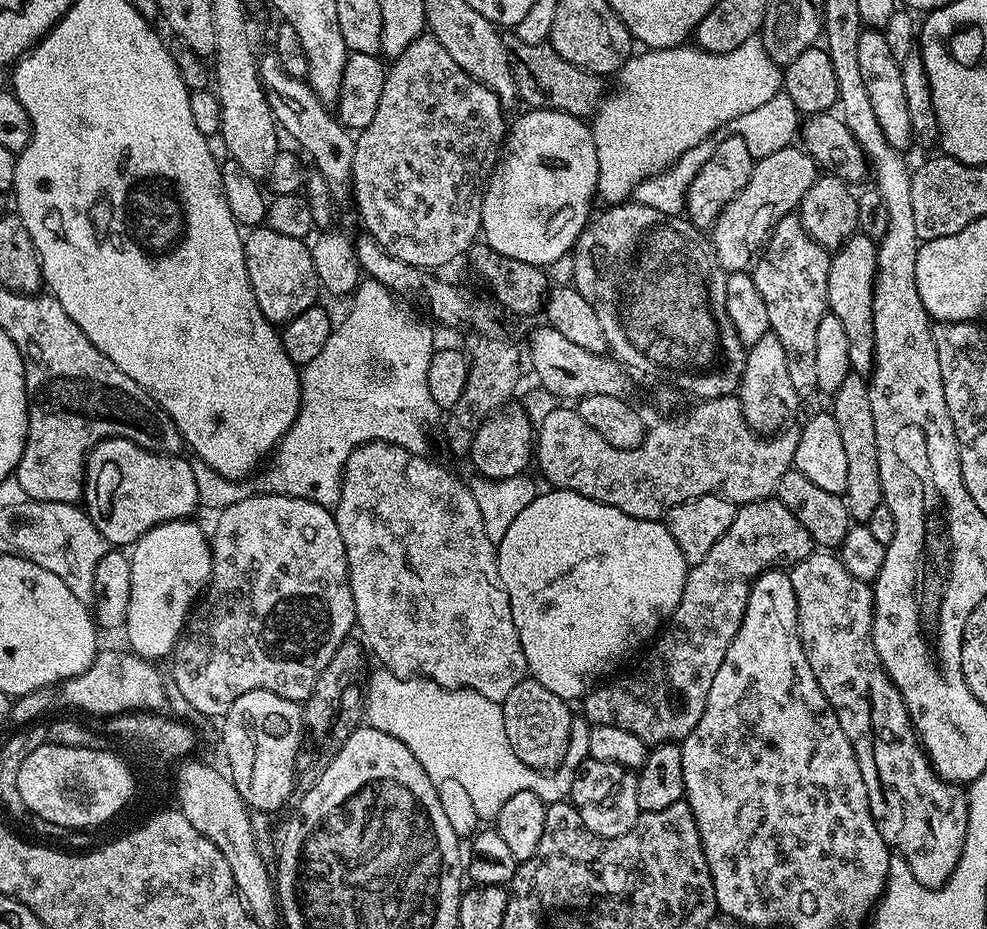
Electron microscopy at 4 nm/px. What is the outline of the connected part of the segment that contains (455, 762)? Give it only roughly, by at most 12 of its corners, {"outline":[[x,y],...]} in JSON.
{"outline":[[379,670],[367,727],[481,821],[541,773],[506,738],[503,707],[471,688]]}

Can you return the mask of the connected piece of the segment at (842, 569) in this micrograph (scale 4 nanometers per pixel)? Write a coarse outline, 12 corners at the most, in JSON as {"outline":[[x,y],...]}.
{"outline":[[792,565],[806,662],[874,822],[925,887],[955,870],[968,797],[932,769],[872,641],[873,585]]}

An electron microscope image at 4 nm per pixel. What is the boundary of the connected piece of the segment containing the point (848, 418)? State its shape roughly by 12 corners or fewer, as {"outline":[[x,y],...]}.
{"outline":[[865,377],[831,393],[846,454],[842,494],[853,521],[882,497],[878,442]]}

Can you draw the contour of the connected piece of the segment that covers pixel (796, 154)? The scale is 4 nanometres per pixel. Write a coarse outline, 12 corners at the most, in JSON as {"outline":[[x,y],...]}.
{"outline":[[800,146],[755,161],[710,232],[725,273],[748,272],[756,235],[817,179]]}

